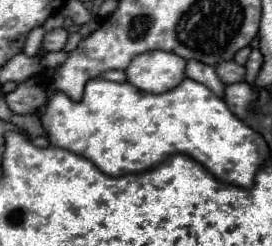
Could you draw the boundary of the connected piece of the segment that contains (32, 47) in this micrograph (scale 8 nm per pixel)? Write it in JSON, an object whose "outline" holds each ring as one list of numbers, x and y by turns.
{"outline":[[43,26,36,27,29,33,24,47,24,52,27,56,33,57,38,53,44,35,45,30]]}

